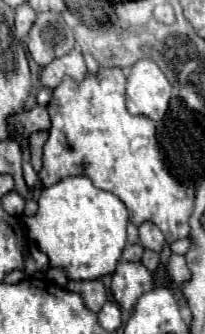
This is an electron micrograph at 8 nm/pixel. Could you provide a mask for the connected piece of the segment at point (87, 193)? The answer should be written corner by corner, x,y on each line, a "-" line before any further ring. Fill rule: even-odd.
69,176
43,188
37,214
25,218
29,236
39,242
39,250
49,256
51,266
65,268
69,280
113,274
127,240
127,222
125,204
115,194
97,190
87,176

